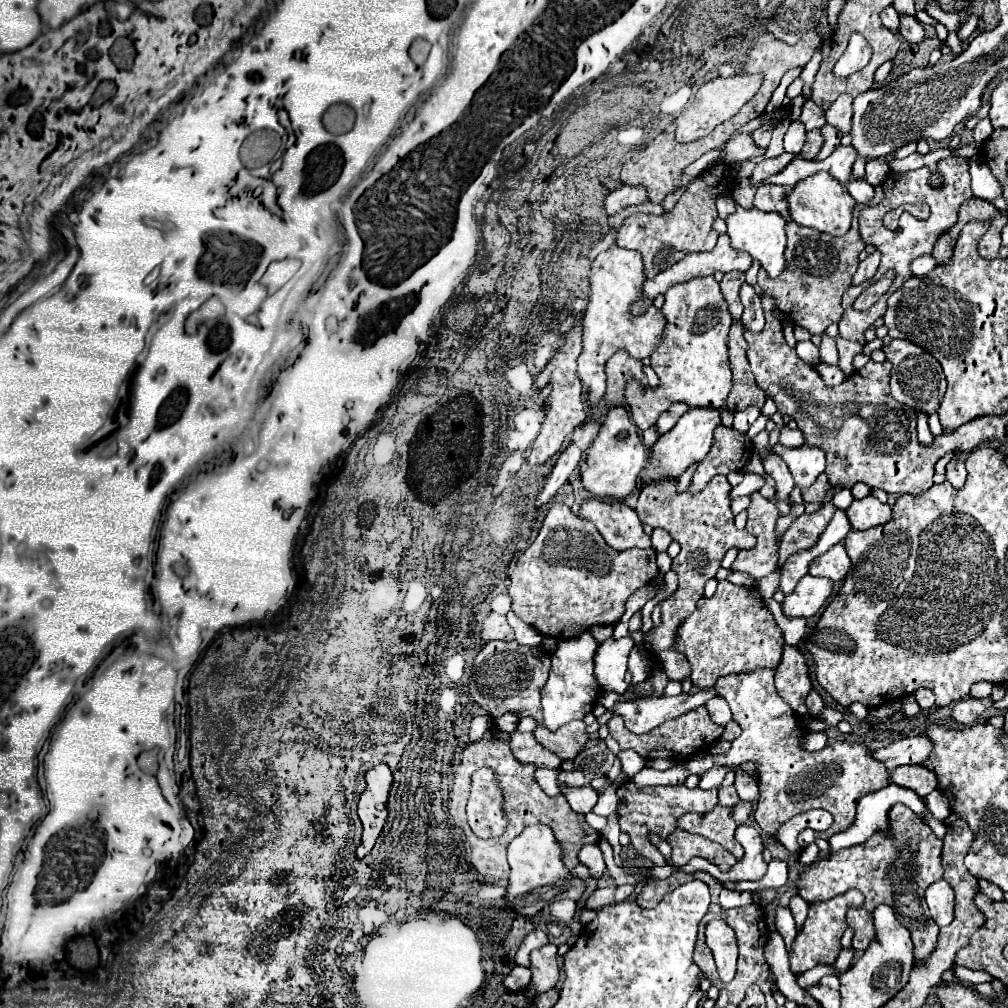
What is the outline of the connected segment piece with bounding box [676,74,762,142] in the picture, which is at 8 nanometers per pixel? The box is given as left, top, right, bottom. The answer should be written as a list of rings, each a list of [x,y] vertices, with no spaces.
[[[736,74],[730,78],[714,78],[706,84],[702,84],[698,88],[696,98],[690,104],[690,108],[686,108],[676,118],[676,140],[692,142],[696,138],[708,136],[718,124],[732,118],[748,100],[752,100],[752,96],[760,90],[760,86],[762,86],[762,74]]]

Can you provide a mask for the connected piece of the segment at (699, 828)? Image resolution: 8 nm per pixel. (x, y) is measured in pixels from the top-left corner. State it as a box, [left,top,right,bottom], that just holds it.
[678,806,744,861]

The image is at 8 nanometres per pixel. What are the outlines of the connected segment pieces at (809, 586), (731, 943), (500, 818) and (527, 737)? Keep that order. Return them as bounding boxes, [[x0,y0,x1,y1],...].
[[782,574,834,618],[706,920,738,982],[466,768,508,838],[510,732,562,768]]

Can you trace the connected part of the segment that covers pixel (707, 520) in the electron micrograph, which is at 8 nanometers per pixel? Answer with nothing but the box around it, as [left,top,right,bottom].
[636,476,756,680]

